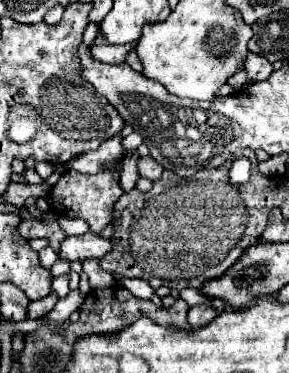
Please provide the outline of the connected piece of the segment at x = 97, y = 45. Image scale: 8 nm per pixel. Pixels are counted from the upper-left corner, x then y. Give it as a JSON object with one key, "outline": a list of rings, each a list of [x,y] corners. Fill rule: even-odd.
{"outline":[[[97,35],[95,43],[91,45],[93,57],[103,63],[121,63],[121,61],[125,61],[125,55],[131,49],[135,49],[135,45],[109,45],[109,43],[105,43],[105,39],[101,39],[101,35]]]}

